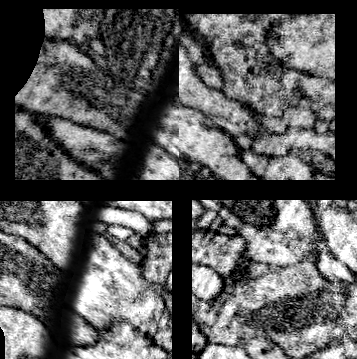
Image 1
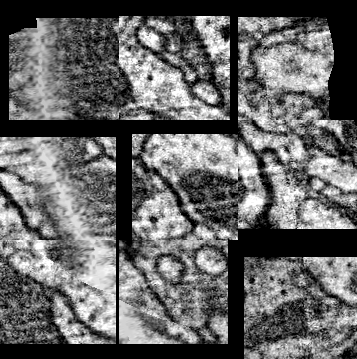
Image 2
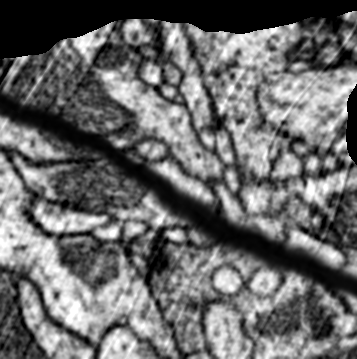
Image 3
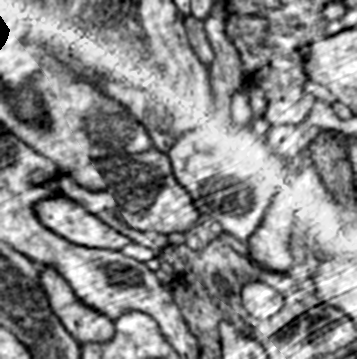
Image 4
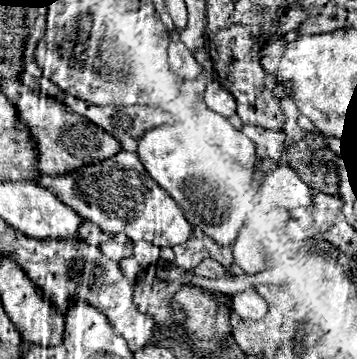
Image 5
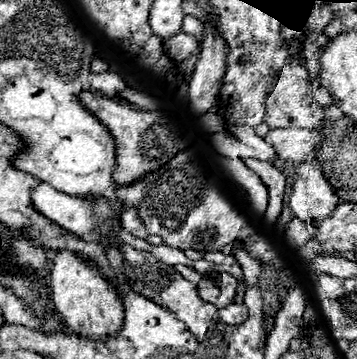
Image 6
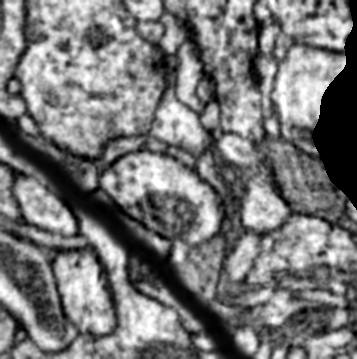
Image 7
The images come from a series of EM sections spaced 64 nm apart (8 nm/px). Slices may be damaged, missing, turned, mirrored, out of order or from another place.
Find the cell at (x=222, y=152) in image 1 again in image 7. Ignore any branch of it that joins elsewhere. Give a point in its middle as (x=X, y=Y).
(x=156, y=193)

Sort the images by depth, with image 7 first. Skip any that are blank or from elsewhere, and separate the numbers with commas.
7, 6, 5, 4, 3, 2, 1

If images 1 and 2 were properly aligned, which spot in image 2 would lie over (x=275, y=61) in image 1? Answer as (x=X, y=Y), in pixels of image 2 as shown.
(x=258, y=76)

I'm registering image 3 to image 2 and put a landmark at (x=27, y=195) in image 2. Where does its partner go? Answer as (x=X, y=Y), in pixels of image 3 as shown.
(x=24, y=162)

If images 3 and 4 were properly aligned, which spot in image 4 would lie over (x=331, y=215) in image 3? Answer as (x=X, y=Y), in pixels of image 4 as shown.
(x=352, y=167)

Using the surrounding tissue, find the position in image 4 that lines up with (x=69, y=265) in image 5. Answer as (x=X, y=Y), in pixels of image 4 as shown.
(x=110, y=271)

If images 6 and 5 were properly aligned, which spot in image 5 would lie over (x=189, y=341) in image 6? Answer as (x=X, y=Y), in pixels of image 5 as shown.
(x=117, y=346)

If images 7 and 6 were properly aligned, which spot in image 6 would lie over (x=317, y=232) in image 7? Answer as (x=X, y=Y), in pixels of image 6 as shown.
(x=354, y=222)

